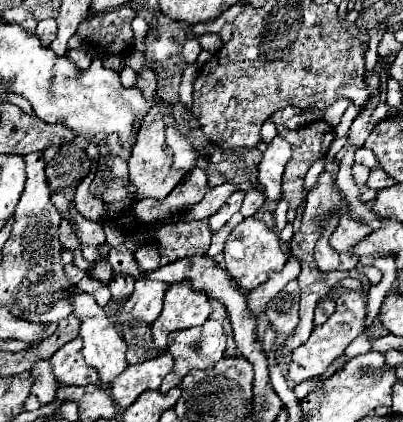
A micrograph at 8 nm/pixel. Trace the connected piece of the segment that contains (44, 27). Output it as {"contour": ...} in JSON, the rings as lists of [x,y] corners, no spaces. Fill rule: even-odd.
{"contour":[[[41,20],[37,25],[35,35],[39,38],[43,47],[48,47],[51,40],[55,38],[55,32],[57,32],[55,20]]]}

